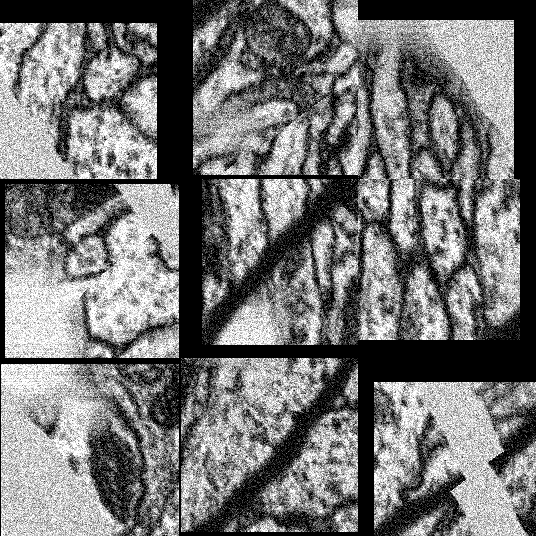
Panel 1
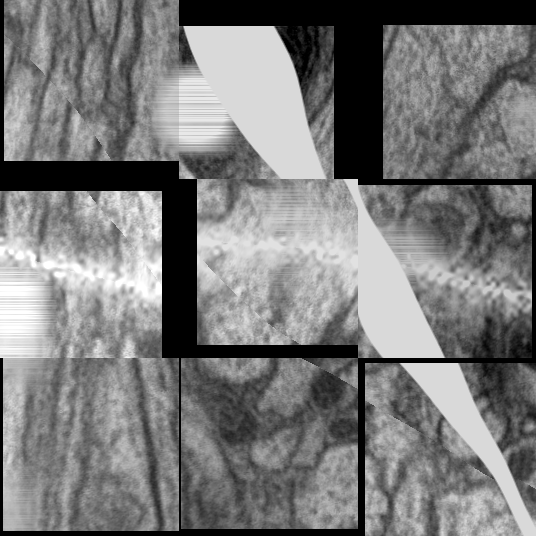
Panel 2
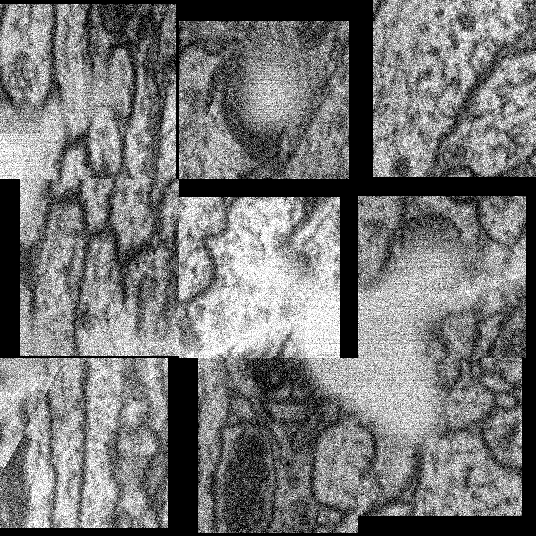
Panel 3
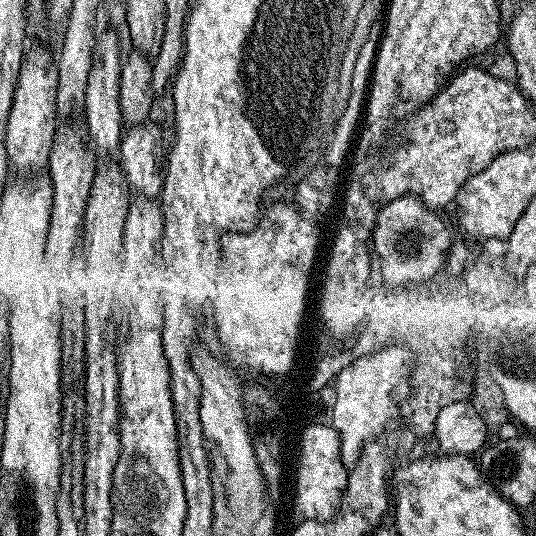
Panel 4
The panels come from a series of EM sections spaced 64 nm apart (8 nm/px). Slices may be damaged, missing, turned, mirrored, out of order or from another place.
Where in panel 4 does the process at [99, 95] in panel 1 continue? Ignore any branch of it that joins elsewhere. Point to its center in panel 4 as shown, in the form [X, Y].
[461, 429]

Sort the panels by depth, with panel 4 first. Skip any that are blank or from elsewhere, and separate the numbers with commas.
4, 2, 3, 1

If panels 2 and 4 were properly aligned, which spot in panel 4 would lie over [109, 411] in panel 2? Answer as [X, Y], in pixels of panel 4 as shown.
[137, 390]

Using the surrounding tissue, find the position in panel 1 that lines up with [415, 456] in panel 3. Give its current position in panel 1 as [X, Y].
[62, 123]

